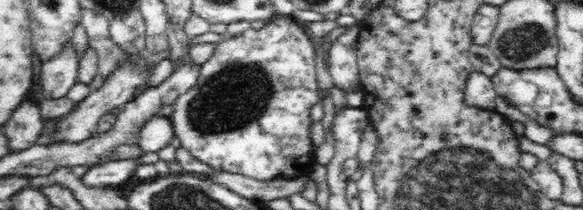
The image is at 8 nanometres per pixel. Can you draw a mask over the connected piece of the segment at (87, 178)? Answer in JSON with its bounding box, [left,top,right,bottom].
[80,160,134,185]

